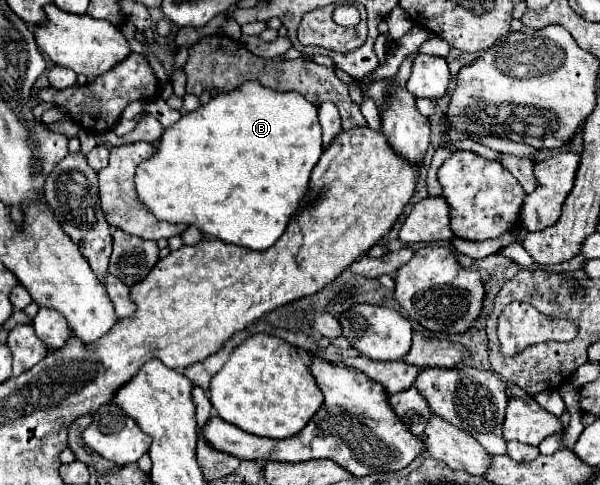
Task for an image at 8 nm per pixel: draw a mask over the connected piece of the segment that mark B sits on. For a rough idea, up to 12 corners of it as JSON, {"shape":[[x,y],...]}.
{"shape":[[248,81],[136,169],[158,219],[264,251],[320,155],[316,107]]}

